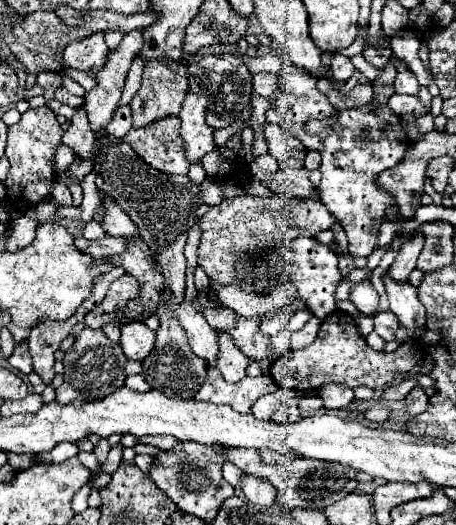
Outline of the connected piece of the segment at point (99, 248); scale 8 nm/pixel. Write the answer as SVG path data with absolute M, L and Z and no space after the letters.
M105 236L103 240L85 240L85 238L77 238L75 246L81 252L87 252L91 256L115 256L125 252L127 248L127 240L125 238L113 238L113 236Z

